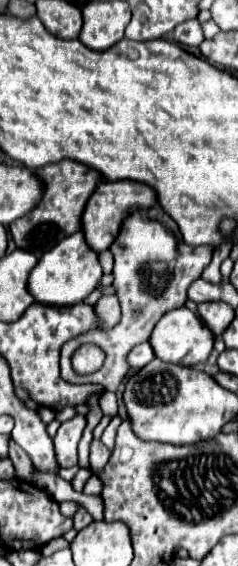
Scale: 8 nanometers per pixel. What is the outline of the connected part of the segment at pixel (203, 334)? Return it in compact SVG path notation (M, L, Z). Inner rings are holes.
M186 306L170 310L164 314L164 318L154 326L152 336L150 336L150 344L154 346L154 354L156 358L170 362L170 364L178 364L178 366L196 366L208 360L208 356L214 350L214 336L212 332L206 328L204 320L200 318L198 312L188 310Z

